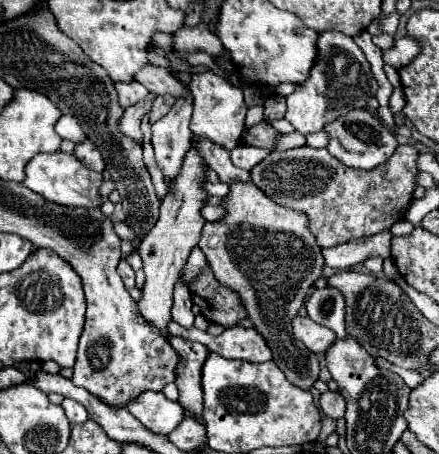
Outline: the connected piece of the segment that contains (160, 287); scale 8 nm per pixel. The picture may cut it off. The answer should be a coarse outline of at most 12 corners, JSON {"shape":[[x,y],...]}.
{"shape":[[186,154],[158,224],[138,246],[138,312],[170,336],[174,282],[198,244],[204,166]]}

